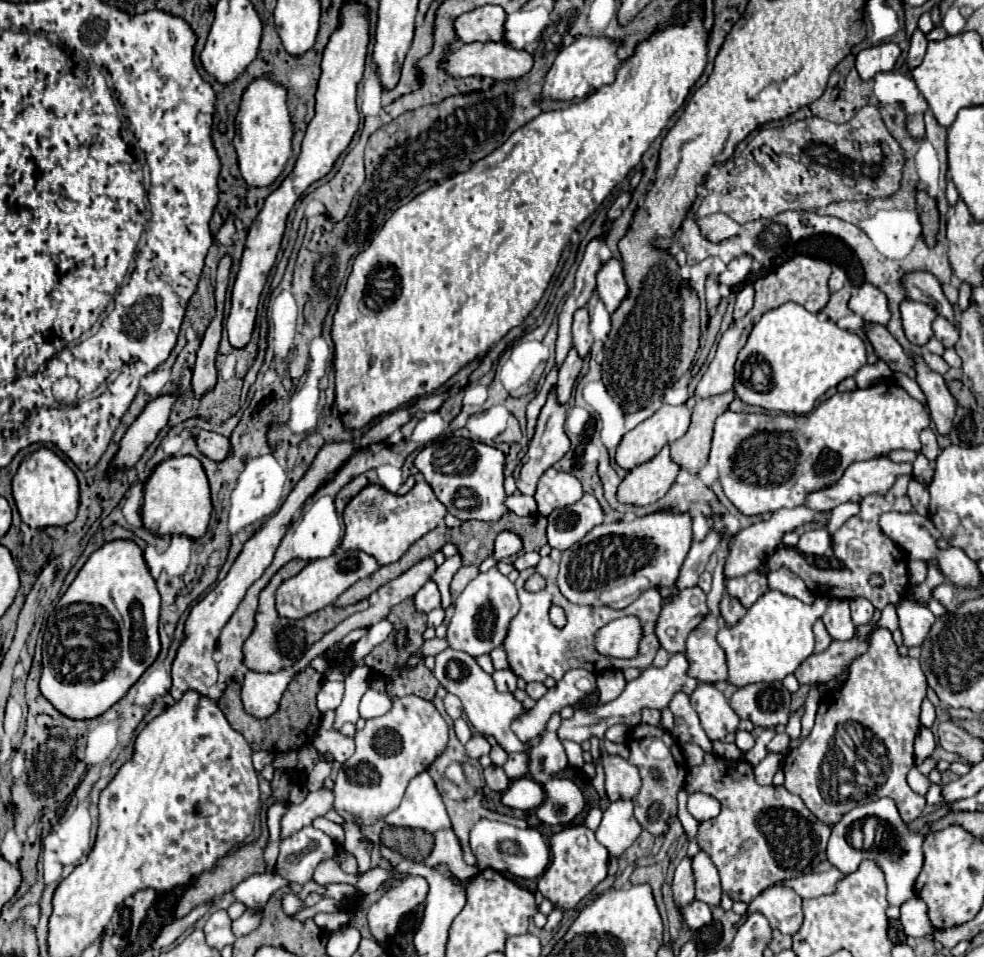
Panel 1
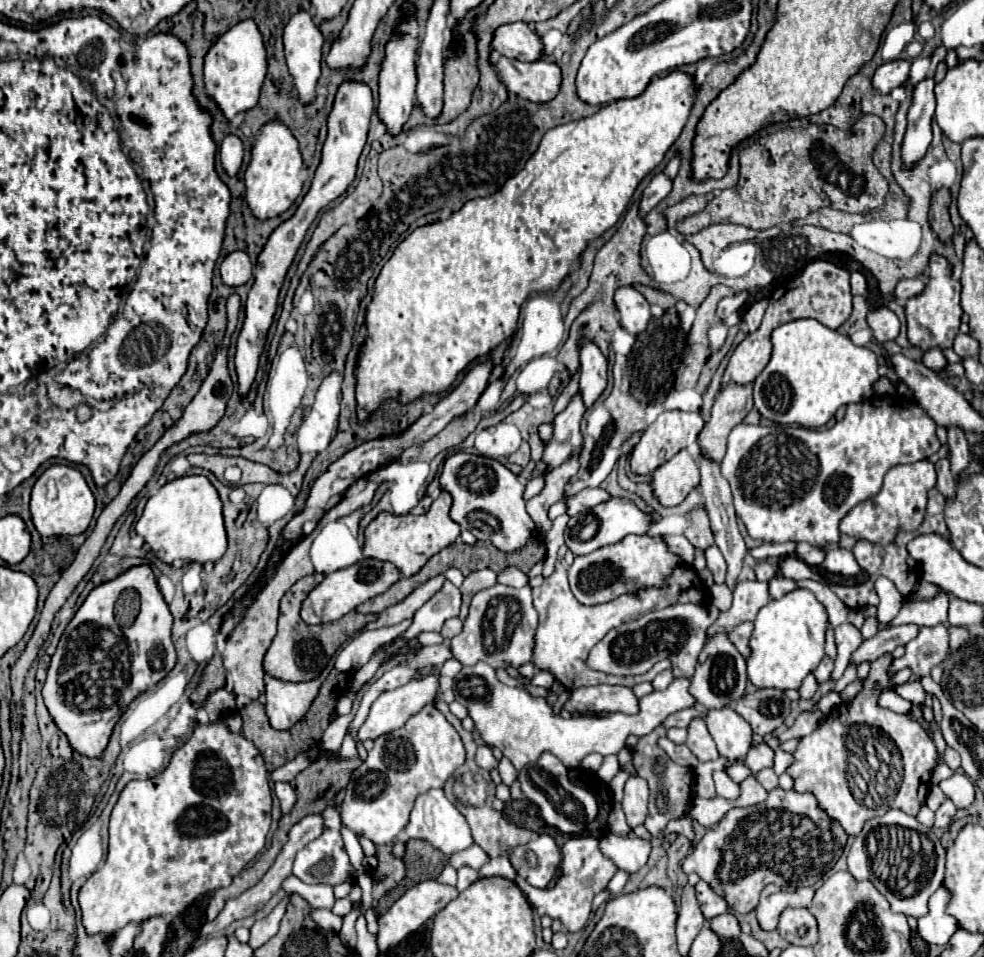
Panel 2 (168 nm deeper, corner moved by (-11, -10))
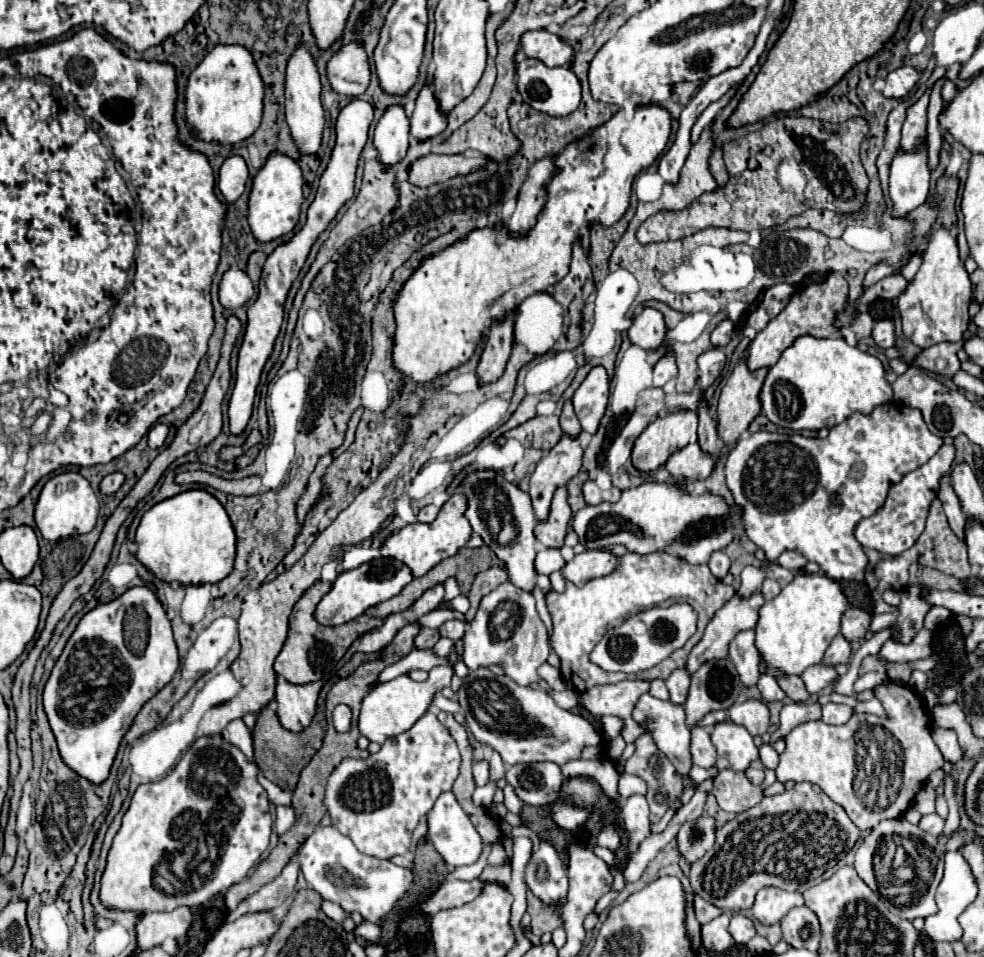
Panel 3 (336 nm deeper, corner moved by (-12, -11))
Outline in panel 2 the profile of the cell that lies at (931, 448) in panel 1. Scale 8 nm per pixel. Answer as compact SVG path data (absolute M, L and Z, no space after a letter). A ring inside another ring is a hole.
M947 458L937 460L935 468L937 468L937 490L939 490L945 498L955 498L957 482L955 482L951 470L949 470L949 460L947 460Z

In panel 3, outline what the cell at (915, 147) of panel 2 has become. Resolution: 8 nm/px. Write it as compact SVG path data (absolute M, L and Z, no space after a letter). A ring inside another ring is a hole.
M918 143L912 151L898 151L890 167L892 215L908 215L926 201L930 187L928 143Z

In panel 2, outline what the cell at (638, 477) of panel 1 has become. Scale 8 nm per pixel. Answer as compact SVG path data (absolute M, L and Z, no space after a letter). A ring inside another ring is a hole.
M687 450L677 452L671 460L653 472L653 492L663 506L677 506L699 484L699 462Z

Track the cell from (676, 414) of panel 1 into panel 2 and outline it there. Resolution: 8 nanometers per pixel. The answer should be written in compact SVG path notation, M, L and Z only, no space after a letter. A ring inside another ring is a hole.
M671 410L671 412L663 412L657 416L657 420L653 424L647 426L647 430L643 432L641 440L637 442L637 446L631 452L631 470L635 474L653 474L663 462L667 462L669 458L673 458L679 450L687 448L689 444L693 444L699 436L703 428L703 420L699 416L699 412L681 412L681 410Z

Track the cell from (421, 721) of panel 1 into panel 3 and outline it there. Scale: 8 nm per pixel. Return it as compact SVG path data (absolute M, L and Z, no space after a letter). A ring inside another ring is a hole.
M428 711L414 723L412 729L396 737L388 737L382 743L380 751L370 755L368 759L344 759L344 763L340 763L340 767L336 767L328 779L324 803L332 817L332 825L342 835L350 837L358 851L380 859L390 859L392 855L404 855L406 851L410 851L410 837L414 827L432 809L432 803L438 799L438 795L452 789L458 777L458 769L460 751L456 741L448 733L448 729L438 721L438 717L432 711Z

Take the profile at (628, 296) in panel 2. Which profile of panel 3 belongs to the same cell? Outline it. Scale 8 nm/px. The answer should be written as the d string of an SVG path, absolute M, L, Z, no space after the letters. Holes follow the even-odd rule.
M644 307L642 313L634 317L632 327L628 329L628 339L642 349L656 349L662 345L664 333L666 333L666 325L660 311L652 307Z

